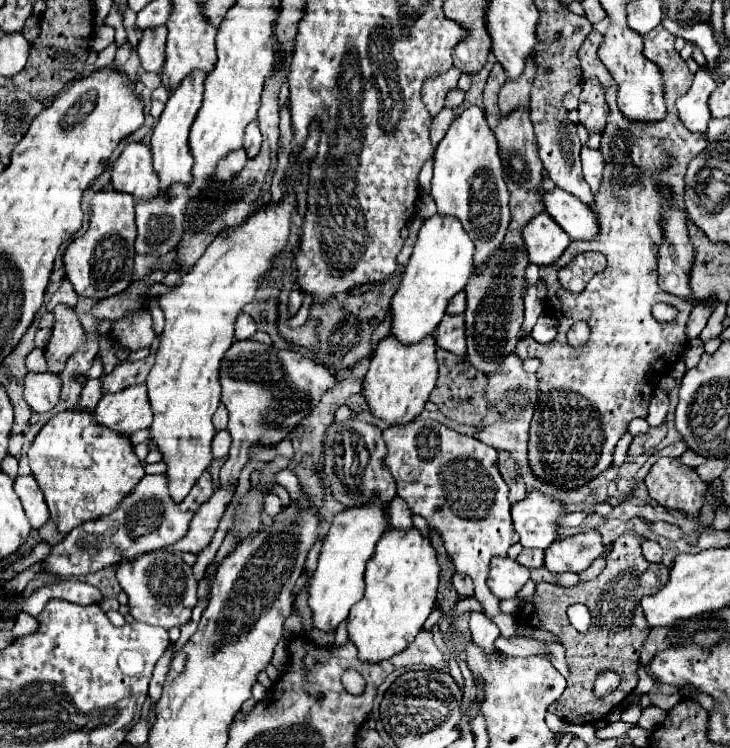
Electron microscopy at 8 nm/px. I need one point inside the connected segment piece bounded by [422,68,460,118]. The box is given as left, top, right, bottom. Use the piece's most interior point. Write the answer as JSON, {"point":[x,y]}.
{"point":[434,91]}

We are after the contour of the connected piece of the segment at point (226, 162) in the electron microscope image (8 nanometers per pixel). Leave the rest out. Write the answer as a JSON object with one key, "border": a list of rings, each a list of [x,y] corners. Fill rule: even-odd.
{"border":[[[238,150],[238,152],[234,152],[234,156],[224,158],[216,168],[216,178],[218,180],[232,180],[244,168],[246,160],[248,160],[246,150]]]}

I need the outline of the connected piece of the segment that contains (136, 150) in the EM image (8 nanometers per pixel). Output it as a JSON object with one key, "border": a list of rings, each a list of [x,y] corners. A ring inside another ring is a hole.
{"border":[[[130,142],[112,166],[114,190],[140,198],[152,198],[160,192],[160,180],[152,166],[152,150],[142,142]]]}

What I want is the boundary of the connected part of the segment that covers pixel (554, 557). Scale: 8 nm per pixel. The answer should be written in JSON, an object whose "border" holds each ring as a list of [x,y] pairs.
{"border":[[[586,530],[558,538],[556,544],[550,544],[544,556],[544,566],[550,572],[582,572],[600,556],[604,556],[602,534],[598,530]]]}

